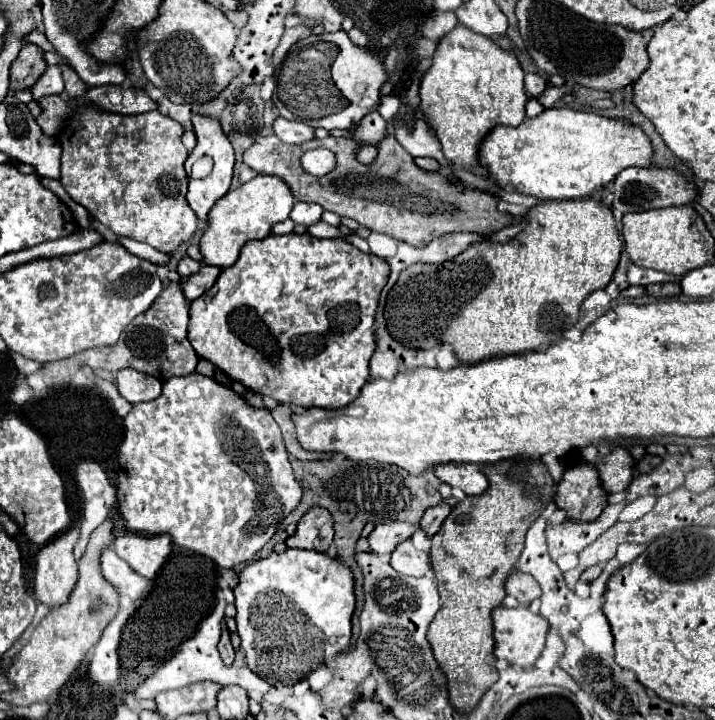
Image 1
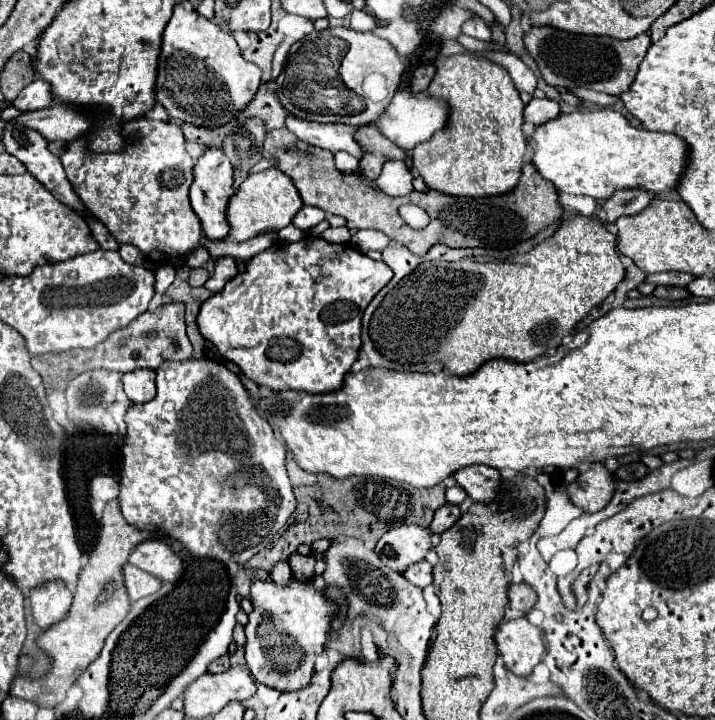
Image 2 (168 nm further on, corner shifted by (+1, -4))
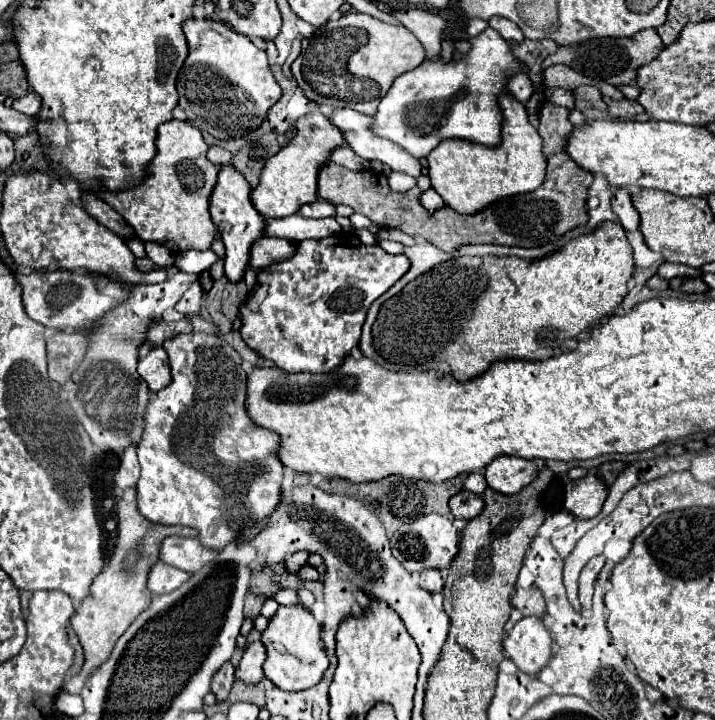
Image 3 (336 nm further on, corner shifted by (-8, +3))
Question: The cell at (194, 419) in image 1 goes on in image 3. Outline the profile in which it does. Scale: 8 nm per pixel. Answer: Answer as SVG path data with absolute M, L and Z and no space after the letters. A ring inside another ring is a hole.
M189 332L189 334L177 334L173 338L169 338L163 348L169 354L169 362L171 362L171 384L167 388L163 388L161 392L157 392L147 406L145 412L145 432L143 432L143 440L137 446L137 456L139 456L139 464L141 464L141 478L137 482L137 504L139 504L139 512L157 524L183 524L183 526L191 526L199 530L199 540L209 546L209 548L225 548L231 540L239 538L241 534L251 536L253 532L257 534L263 528L263 520L269 518L269 514L275 510L279 496L281 496L281 478L283 478L283 464L279 462L279 458L275 456L277 448L279 448L279 436L275 432L269 432L261 426L255 426L251 422L251 418L245 412L245 386L247 386L247 374L241 368L241 356L239 352L225 342L221 336L217 334L205 334L205 332Z

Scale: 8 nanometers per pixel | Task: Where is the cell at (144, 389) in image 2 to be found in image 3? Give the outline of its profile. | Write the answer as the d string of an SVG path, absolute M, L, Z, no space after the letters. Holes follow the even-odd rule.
M163 346L153 348L143 360L139 360L139 374L145 378L149 388L153 392L163 390L171 382L171 368L169 368L169 356L163 350Z

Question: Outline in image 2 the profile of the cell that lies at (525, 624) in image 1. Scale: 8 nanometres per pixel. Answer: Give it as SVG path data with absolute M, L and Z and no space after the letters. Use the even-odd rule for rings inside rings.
M526 617L500 623L496 629L496 645L506 667L520 677L532 673L544 653L544 633Z

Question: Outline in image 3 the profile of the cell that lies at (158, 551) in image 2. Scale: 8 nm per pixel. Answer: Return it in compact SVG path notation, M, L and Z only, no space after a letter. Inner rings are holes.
M169 536L163 540L161 546L161 560L189 574L201 570L205 564L213 562L215 558L217 558L217 550L205 548L197 538Z

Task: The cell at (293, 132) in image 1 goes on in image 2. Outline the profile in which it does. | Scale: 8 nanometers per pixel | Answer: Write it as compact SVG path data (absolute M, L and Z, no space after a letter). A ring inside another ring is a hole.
M286 117L286 127L298 139L302 139L308 145L316 145L316 147L328 149L332 153L348 151L356 159L362 157L362 149L352 137L356 127L342 125L344 129L338 131L338 125L322 125L322 123L312 123L312 121L300 121L296 117Z

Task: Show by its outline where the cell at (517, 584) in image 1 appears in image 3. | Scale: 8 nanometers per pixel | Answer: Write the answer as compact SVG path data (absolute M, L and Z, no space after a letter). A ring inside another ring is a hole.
M531 586L527 590L517 590L511 598L513 608L521 610L523 616L543 616L547 606L545 606L545 598L541 594L539 588Z

